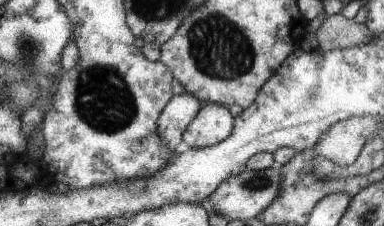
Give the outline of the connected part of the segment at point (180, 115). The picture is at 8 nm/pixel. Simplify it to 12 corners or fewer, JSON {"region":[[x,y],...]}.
{"region":[[186,90],[161,113],[160,139],[175,152],[201,109]]}

